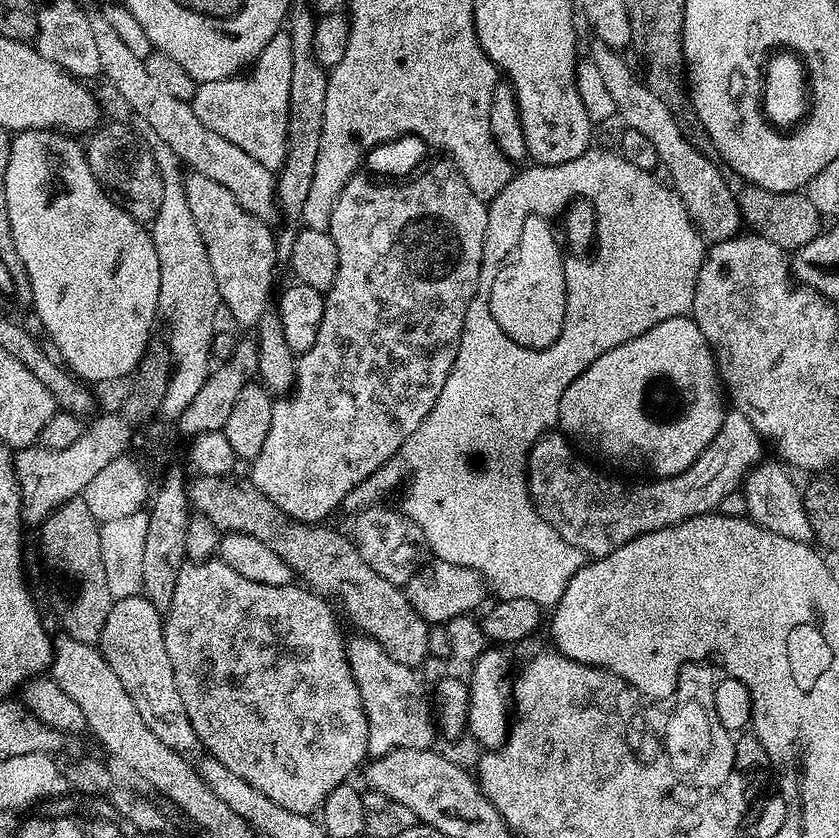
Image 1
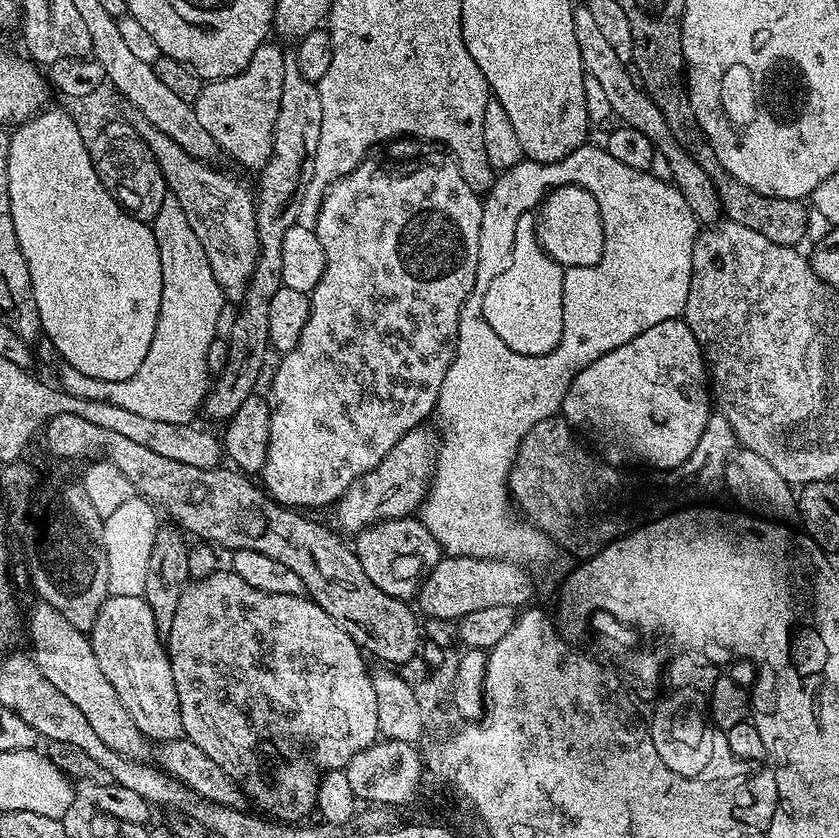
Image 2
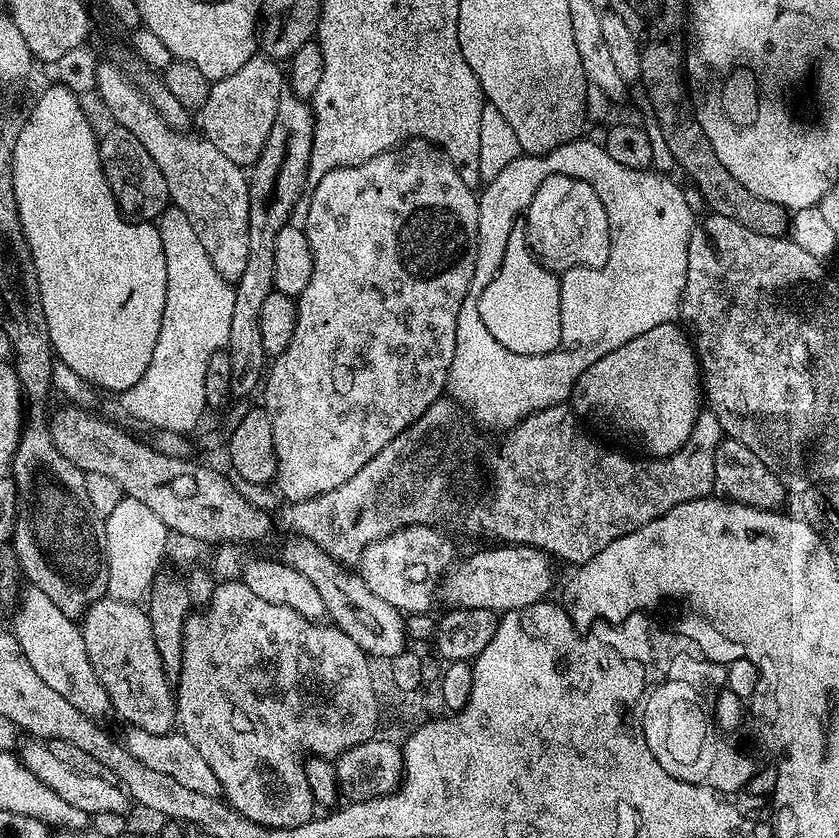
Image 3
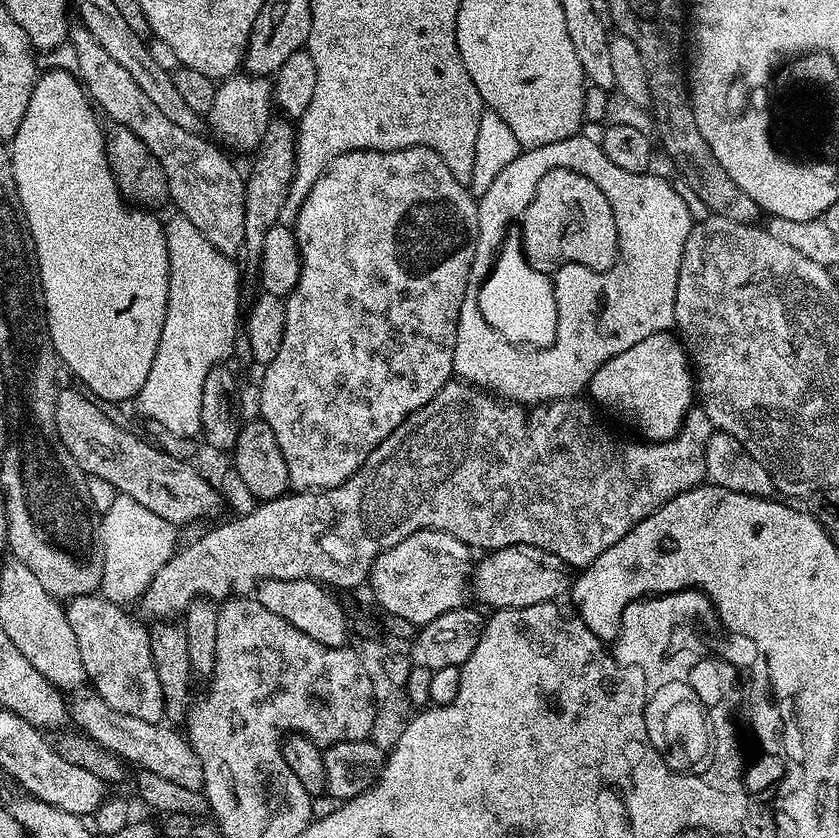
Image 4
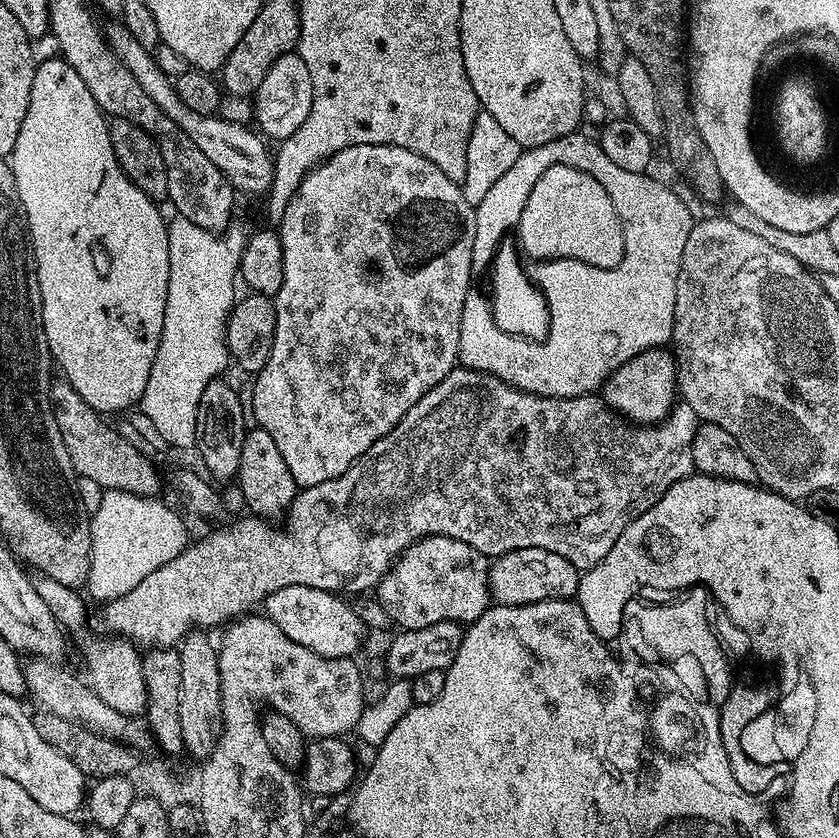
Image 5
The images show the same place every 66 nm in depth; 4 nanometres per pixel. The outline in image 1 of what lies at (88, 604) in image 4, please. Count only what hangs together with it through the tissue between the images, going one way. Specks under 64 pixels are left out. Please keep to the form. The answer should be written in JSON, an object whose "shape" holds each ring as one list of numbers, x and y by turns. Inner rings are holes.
{"shape":[[128,596,113,603,110,614,106,614,106,626,102,626,98,649,110,664,111,670,118,674,119,681,134,700,134,706,145,720,146,726,175,752,192,754,196,748,198,750,201,745,200,739,190,726,189,714,182,703,182,694,178,694,178,682,174,682,174,666,170,666,170,658,166,654,164,616,148,601,147,596]]}

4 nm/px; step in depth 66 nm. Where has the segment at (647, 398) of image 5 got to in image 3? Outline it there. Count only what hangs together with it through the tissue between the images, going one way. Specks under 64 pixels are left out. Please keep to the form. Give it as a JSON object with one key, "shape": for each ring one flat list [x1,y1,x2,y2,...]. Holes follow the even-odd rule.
{"shape":[[676,322,654,326,654,330,638,334,638,338,626,342,626,346,610,350,606,358,598,358,590,370,578,377,572,387,570,407,581,421,609,428,614,435,629,440,649,457,674,454,684,445,686,438,690,438,690,430,694,430,694,422,702,410,700,362,696,359,696,349,692,347,687,331]]}

